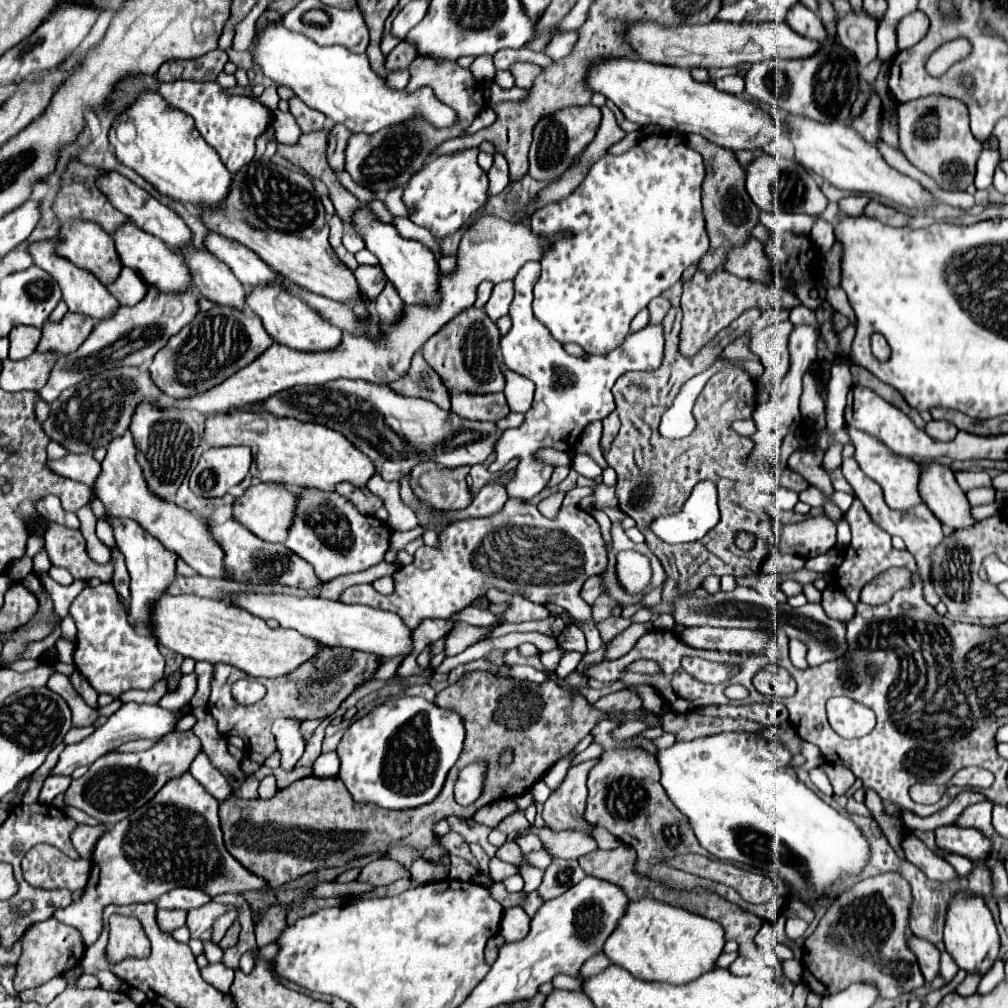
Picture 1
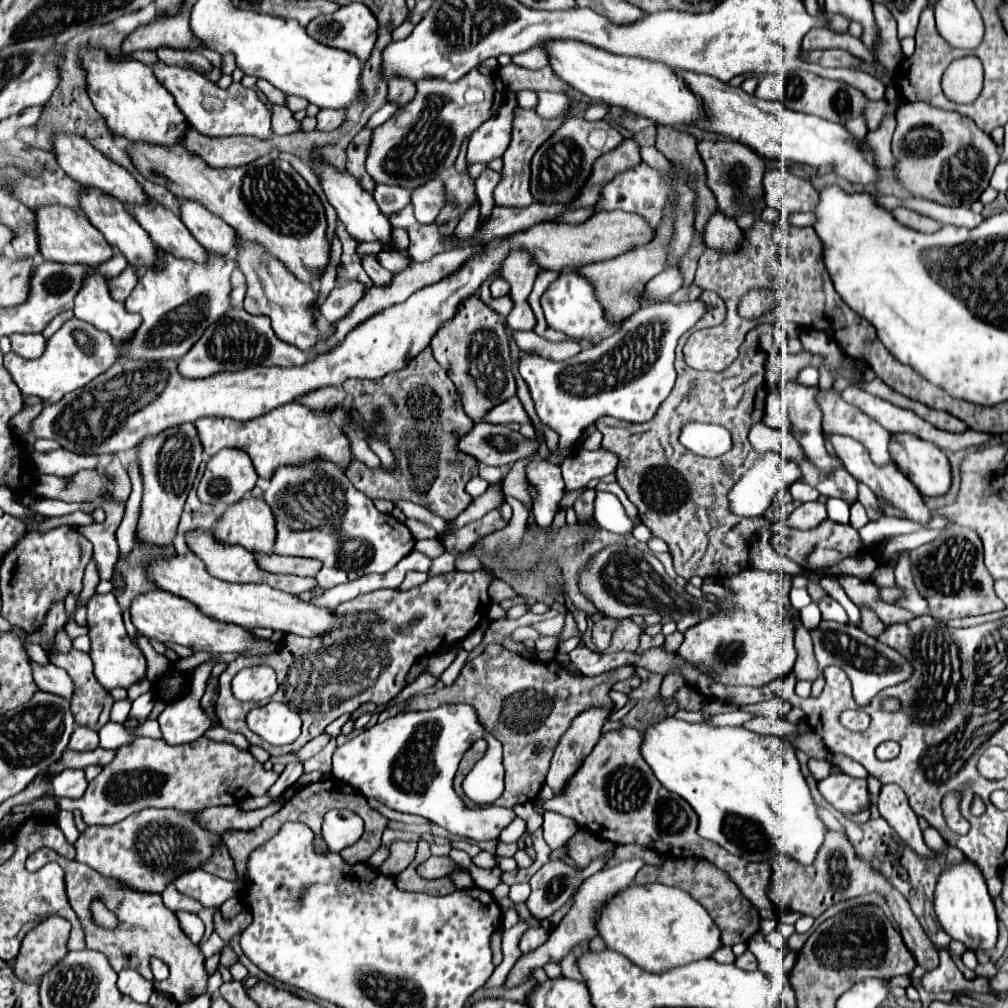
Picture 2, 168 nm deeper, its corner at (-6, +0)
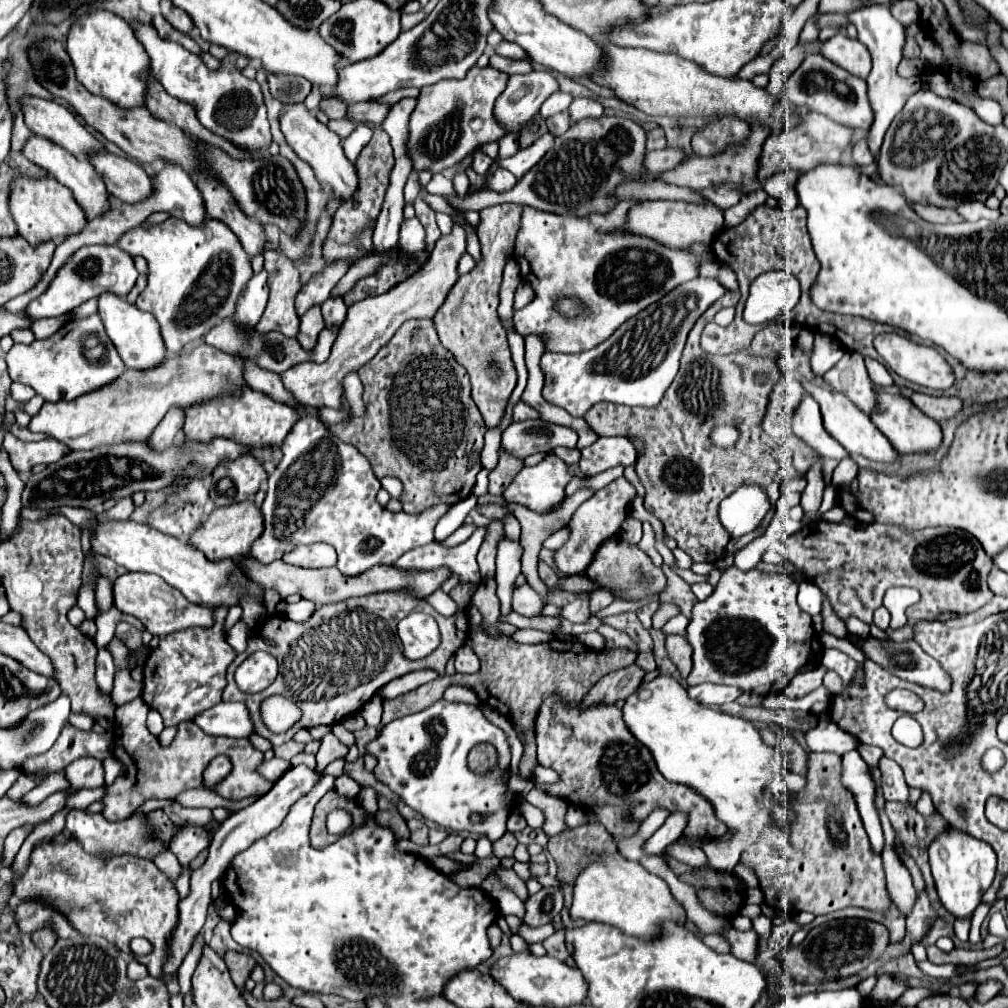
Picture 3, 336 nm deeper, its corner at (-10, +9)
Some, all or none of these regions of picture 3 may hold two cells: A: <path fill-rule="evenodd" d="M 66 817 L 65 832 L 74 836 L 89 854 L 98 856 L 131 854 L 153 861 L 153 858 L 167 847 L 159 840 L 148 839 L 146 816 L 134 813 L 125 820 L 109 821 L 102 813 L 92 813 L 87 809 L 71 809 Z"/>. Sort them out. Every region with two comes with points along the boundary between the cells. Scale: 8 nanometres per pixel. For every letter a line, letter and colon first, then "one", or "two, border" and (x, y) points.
A: one

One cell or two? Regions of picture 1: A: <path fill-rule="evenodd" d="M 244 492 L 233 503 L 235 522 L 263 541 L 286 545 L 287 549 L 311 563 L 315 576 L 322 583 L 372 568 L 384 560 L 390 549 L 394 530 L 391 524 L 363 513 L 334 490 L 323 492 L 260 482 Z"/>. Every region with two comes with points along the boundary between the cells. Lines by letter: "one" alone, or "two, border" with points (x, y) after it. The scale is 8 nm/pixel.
A: two, border (290, 487), (297, 496), (297, 500), (294, 506), (293, 519), (287, 529), (284, 543)

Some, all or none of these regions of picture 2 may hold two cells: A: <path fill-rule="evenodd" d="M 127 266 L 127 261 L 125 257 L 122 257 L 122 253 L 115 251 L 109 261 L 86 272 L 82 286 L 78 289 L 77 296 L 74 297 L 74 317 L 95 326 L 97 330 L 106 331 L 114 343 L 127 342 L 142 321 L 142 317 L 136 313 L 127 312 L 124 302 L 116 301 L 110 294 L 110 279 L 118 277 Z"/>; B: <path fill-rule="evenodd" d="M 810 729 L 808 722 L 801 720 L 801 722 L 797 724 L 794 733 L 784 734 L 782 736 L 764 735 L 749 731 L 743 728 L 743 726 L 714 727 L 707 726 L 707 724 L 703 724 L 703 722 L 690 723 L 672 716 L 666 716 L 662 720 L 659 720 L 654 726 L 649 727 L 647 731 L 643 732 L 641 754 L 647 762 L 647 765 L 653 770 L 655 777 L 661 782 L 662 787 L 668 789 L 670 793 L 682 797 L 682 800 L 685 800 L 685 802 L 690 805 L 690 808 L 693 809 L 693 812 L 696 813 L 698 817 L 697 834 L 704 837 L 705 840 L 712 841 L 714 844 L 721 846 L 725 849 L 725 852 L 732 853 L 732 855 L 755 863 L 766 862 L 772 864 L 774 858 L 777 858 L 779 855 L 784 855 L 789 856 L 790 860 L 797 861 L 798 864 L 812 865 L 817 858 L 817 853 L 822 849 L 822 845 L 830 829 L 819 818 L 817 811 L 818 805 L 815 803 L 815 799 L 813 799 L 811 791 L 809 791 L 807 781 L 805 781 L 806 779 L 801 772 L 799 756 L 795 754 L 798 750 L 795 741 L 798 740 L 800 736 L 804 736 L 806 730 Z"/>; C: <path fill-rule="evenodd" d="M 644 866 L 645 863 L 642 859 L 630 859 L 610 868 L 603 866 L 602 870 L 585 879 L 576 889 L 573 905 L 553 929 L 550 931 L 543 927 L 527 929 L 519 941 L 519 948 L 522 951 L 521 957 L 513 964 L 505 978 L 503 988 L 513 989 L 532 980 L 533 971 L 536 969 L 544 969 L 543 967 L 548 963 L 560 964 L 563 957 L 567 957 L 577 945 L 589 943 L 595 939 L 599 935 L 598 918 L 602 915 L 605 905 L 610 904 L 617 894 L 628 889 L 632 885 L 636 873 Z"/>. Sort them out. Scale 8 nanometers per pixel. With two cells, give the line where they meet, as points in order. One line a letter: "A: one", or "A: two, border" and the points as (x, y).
A: one
B: one
C: two, border (550, 931), (542, 944), (522, 954)

